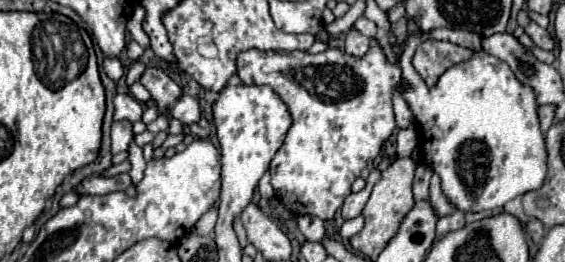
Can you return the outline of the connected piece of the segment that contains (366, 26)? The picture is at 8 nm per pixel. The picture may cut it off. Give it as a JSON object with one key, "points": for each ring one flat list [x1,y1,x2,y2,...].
{"points":[[360,16,352,28,360,30,360,32,362,32,362,34,366,34,368,38,374,38,374,36,376,36,376,32,378,32,376,24,374,24,374,22,370,22,366,16]]}

